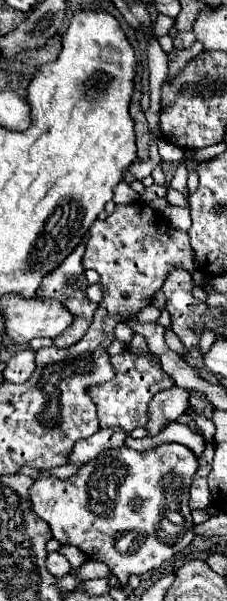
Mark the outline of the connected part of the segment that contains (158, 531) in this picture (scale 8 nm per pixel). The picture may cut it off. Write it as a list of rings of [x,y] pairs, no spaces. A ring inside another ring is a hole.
[[[165,443],[149,451],[133,451],[129,447],[107,449],[93,461],[81,465],[79,471],[67,479],[53,475],[37,479],[29,489],[29,497],[33,511],[51,525],[53,537],[59,543],[79,547],[87,559],[105,563],[121,583],[127,583],[129,575],[143,575],[159,567],[193,541],[193,519],[187,503],[195,471],[195,453],[179,443]]]

